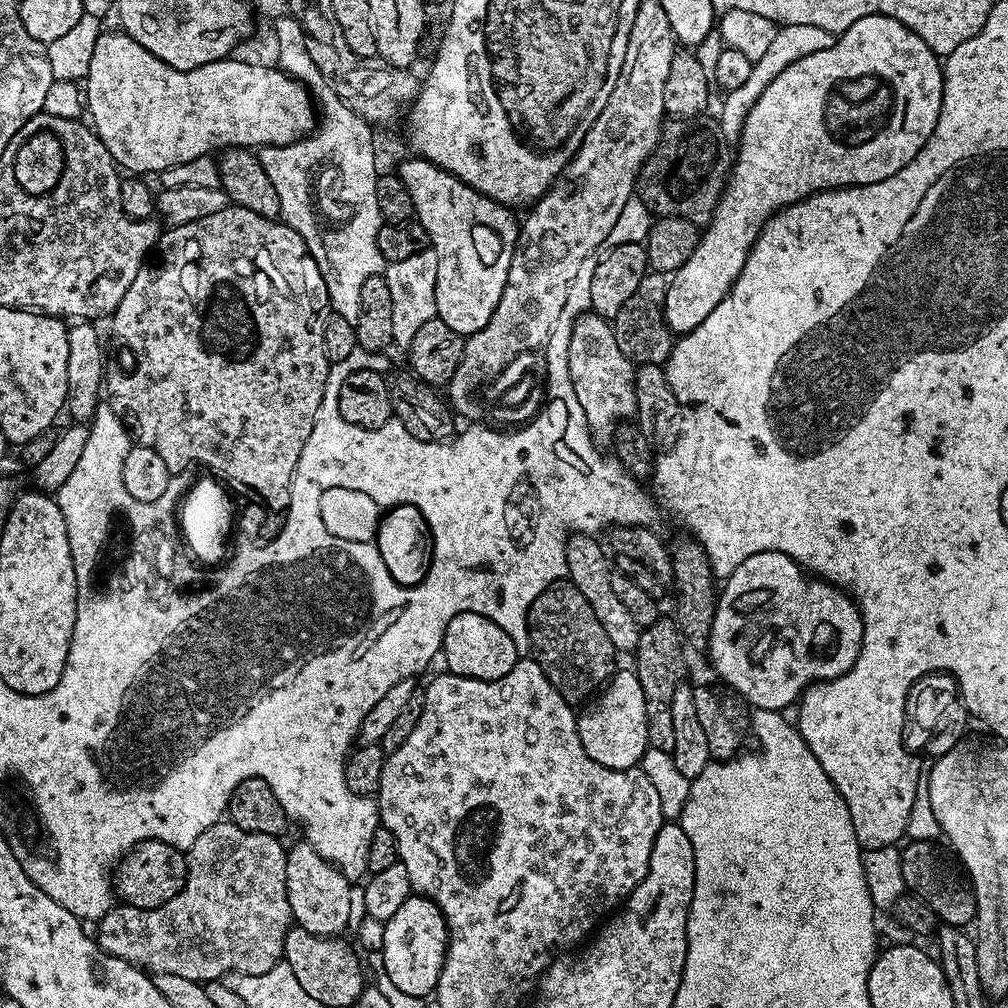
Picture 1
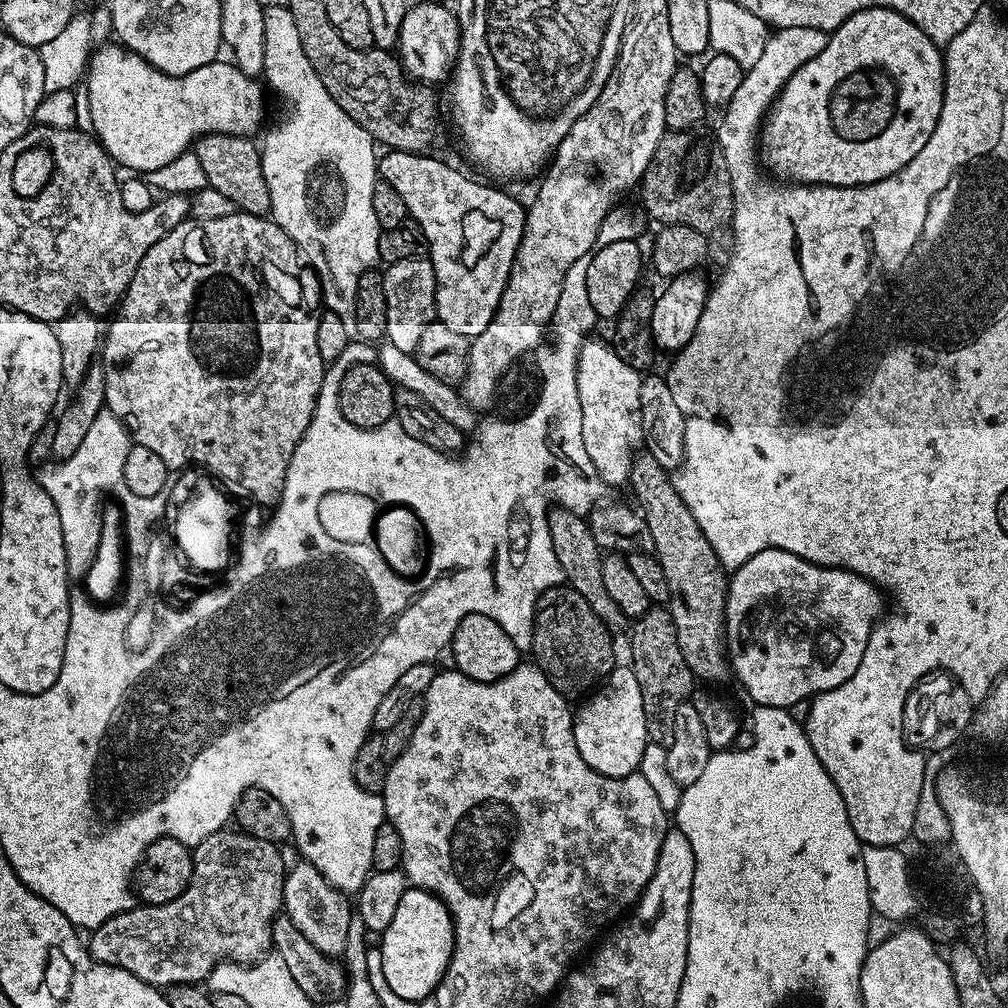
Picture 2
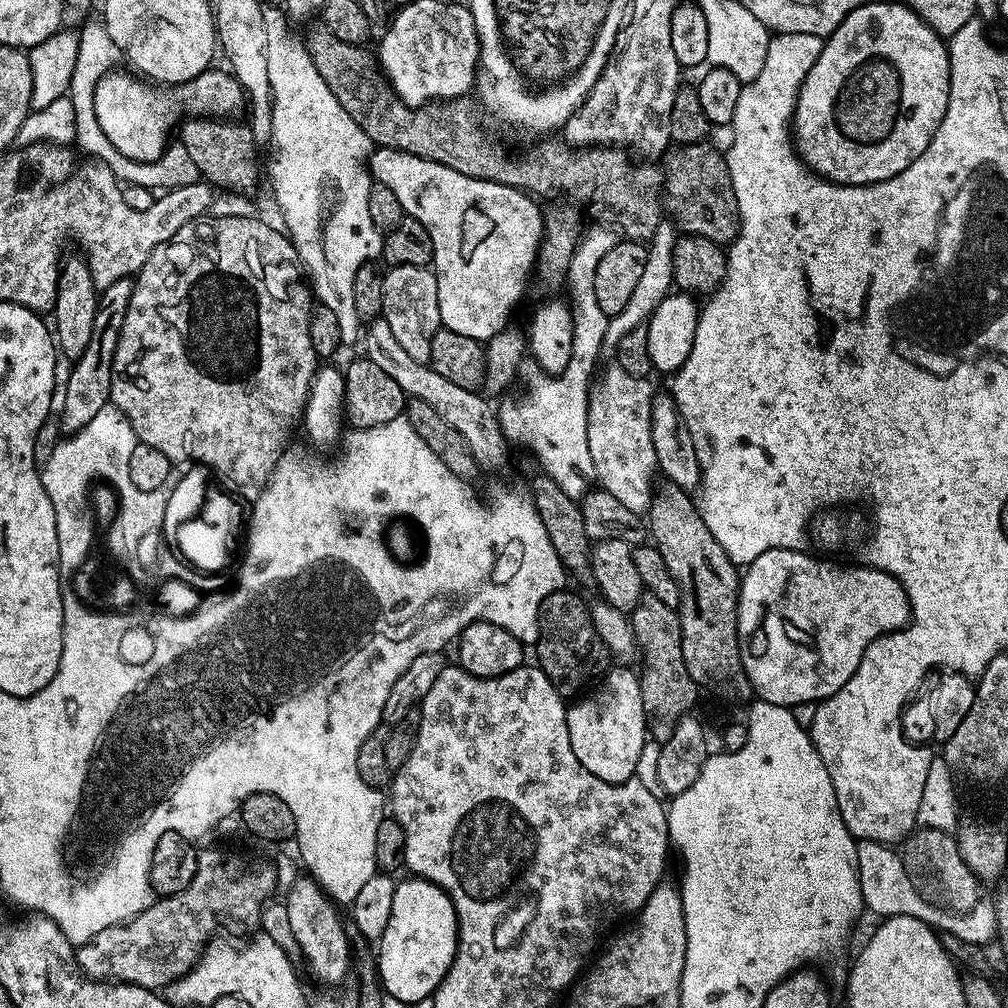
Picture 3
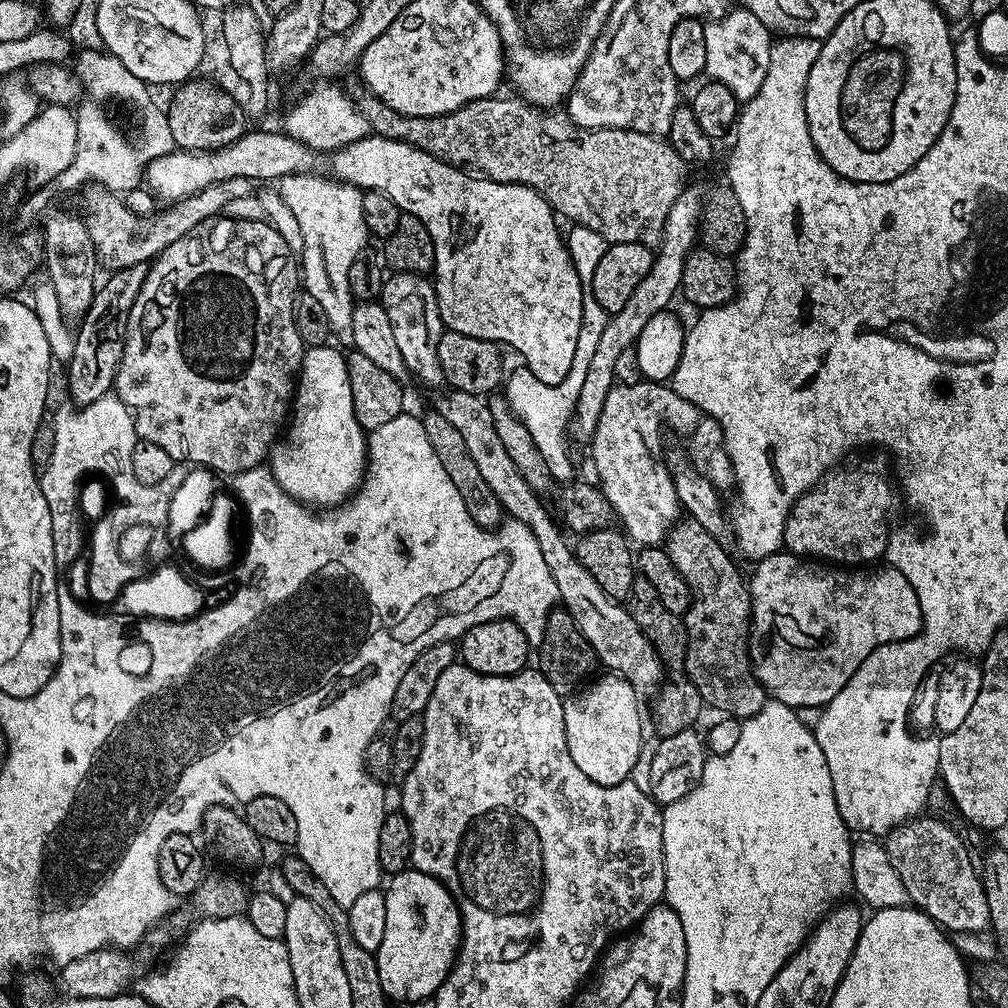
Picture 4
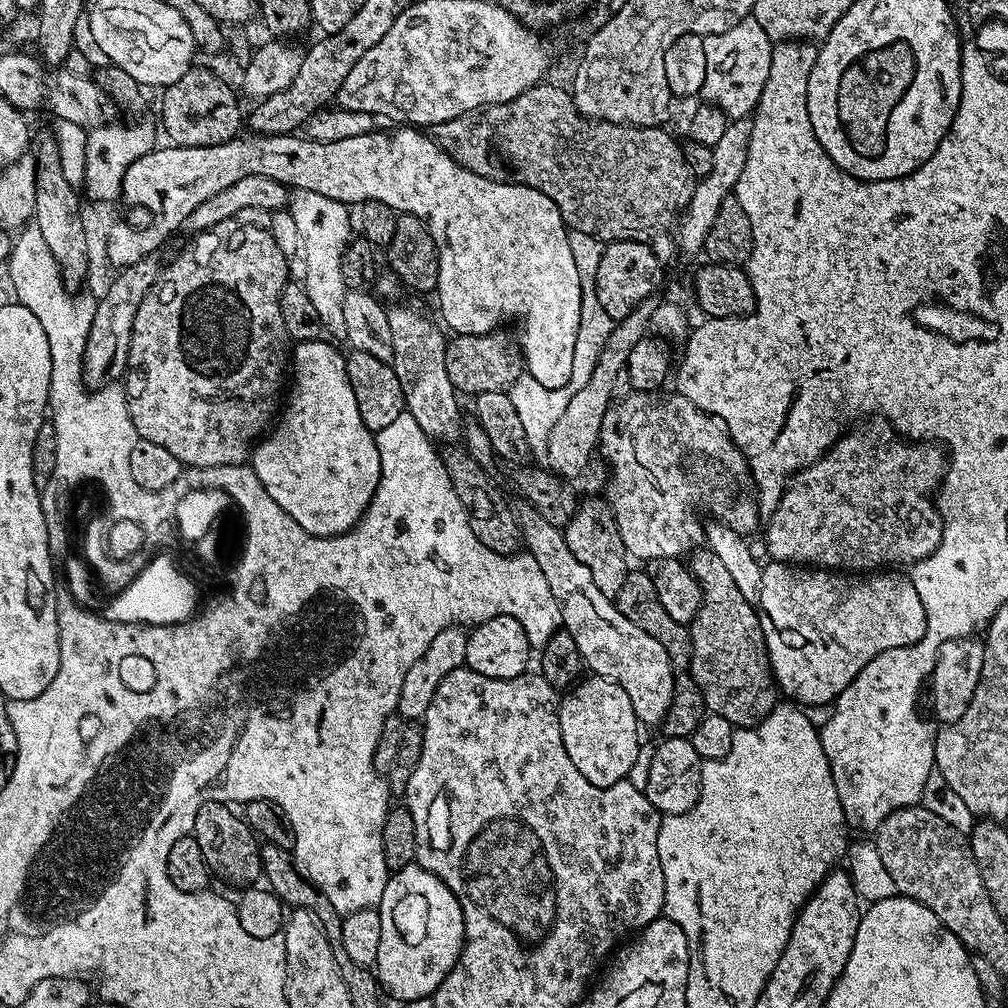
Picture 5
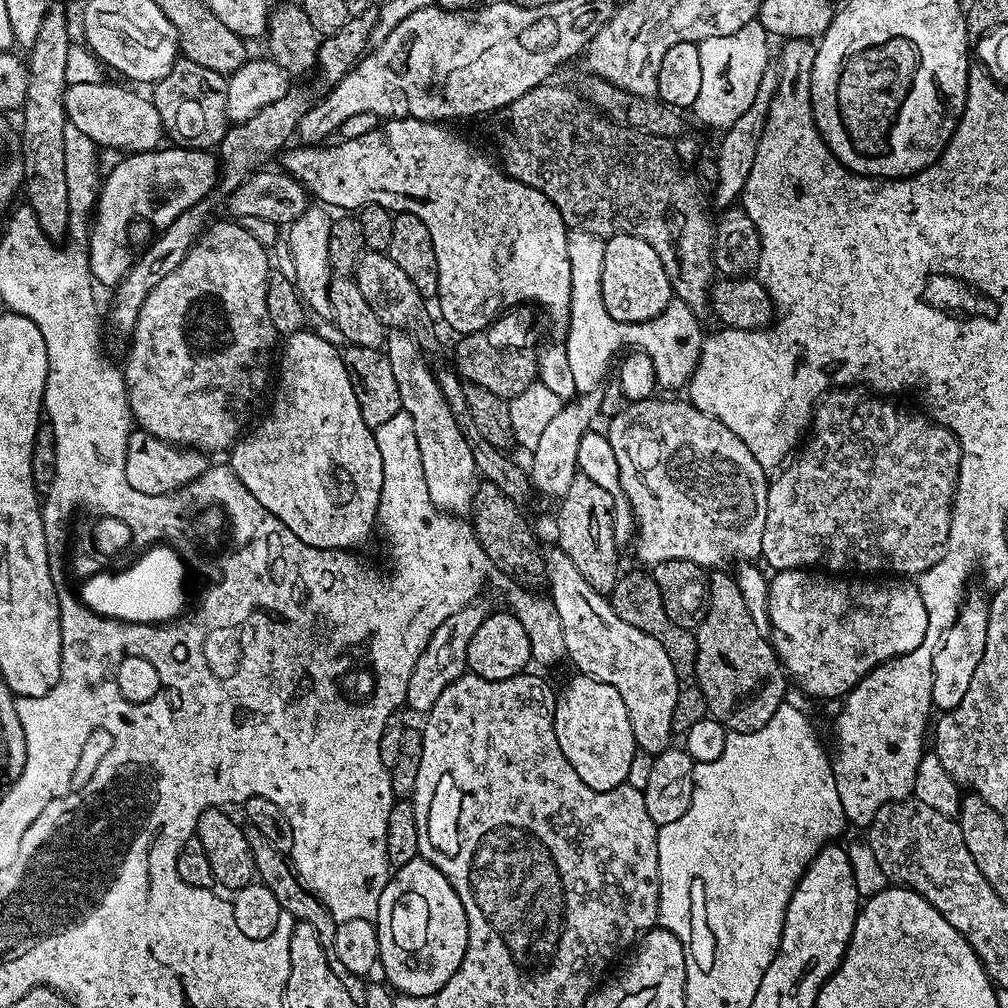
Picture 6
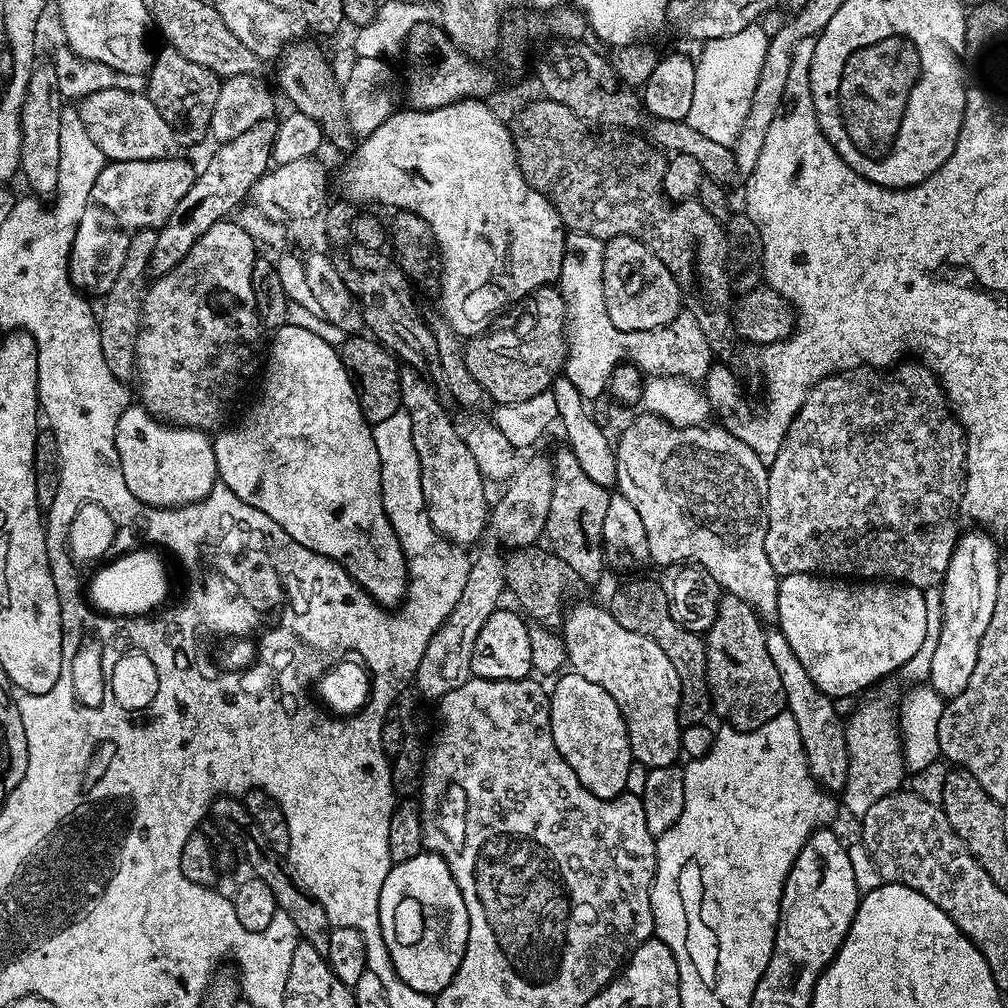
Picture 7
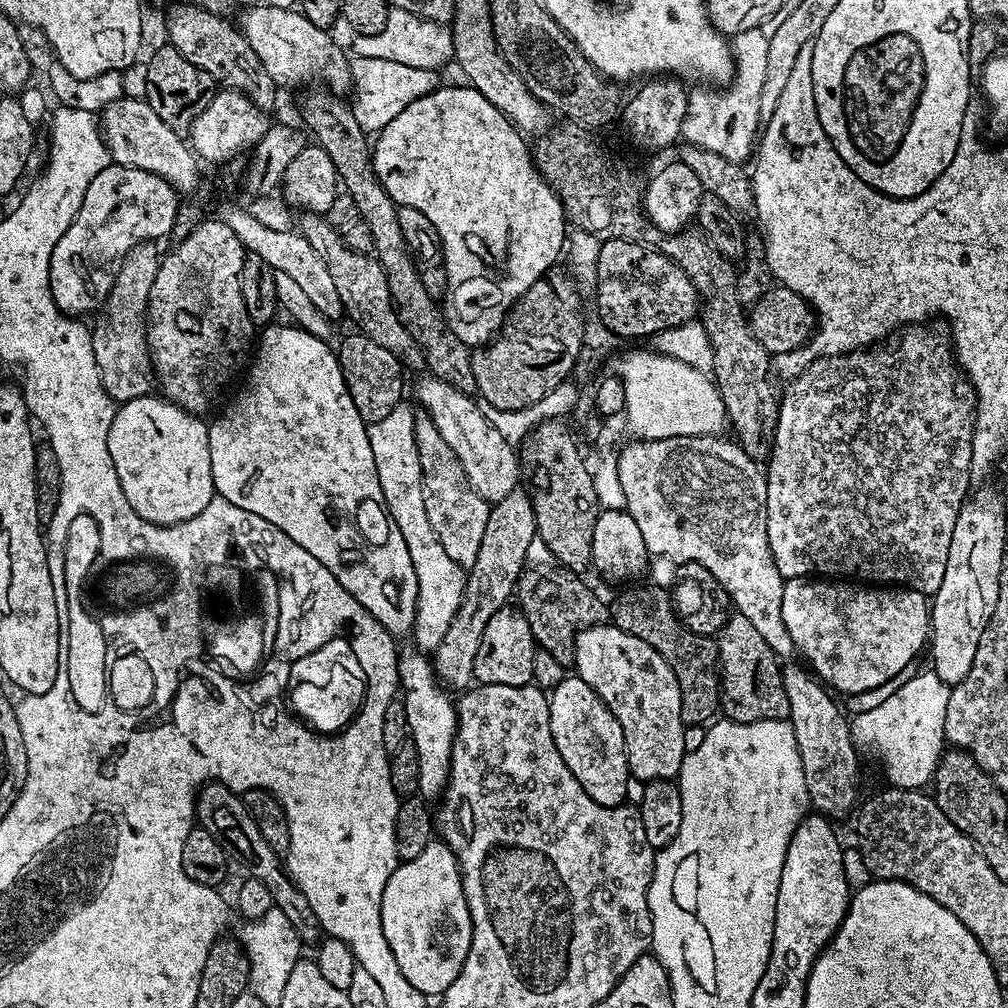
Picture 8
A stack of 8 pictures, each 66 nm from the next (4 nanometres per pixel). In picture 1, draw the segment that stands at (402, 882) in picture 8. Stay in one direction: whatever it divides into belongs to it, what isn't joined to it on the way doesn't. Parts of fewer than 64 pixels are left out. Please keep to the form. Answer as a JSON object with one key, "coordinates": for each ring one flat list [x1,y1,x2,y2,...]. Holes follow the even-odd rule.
{"coordinates":[[419,894,409,896,406,902,402,902,398,914,394,914,394,918,390,918,383,925,382,940,383,936,383,975,388,977,391,984,398,986,398,990,402,990,402,994,414,994,425,998,431,997,436,991,436,983,442,974,444,955,448,953,448,924,444,921,442,913,440,913,440,907,432,900,425,898,425,896]]}

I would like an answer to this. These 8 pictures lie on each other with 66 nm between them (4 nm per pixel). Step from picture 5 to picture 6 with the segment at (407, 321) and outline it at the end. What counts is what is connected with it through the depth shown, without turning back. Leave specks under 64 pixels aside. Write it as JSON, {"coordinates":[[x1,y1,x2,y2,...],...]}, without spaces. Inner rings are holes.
{"coordinates":[[392,330,387,333,386,351,394,379,398,381,400,407,414,422,414,438,418,438,420,465,426,478,426,490,432,505,456,514,468,514,472,510,472,498,478,487,478,473,469,437,462,434,454,413,436,381,433,365,427,364,425,353,407,332]]}

